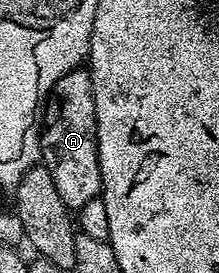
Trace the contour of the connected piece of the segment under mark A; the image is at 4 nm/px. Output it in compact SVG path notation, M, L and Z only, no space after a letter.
M79 67L64 75L50 88L48 101L51 105L45 106L44 124L40 129L40 161L51 173L60 199L70 211L76 211L84 207L88 199L96 199L102 192L96 139L96 103L89 72Z

